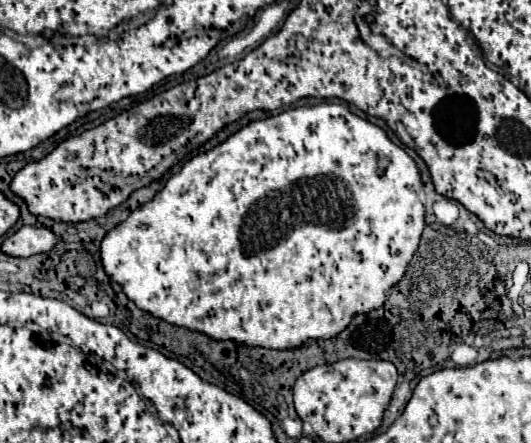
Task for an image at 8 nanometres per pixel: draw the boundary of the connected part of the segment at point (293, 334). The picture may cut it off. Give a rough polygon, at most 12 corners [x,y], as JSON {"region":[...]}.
{"region":[[346,104],[252,120],[100,242],[168,324],[294,350],[426,226]]}

